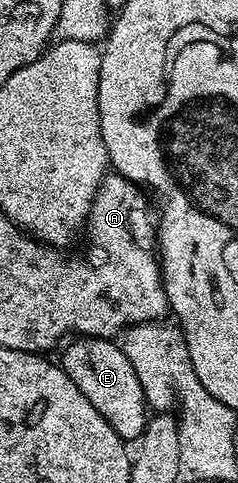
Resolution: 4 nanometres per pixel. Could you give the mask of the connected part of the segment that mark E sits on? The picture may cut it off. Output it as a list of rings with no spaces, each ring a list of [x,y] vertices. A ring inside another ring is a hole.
[[[78,336],[70,340],[60,353],[61,370],[68,375],[71,383],[75,383],[75,387],[79,387],[79,391],[83,391],[83,395],[87,395],[91,407],[95,407],[95,411],[111,423],[122,441],[136,442],[146,424],[147,406],[139,375],[135,375],[135,367],[131,367],[131,359],[127,359],[124,348],[113,339]]]

